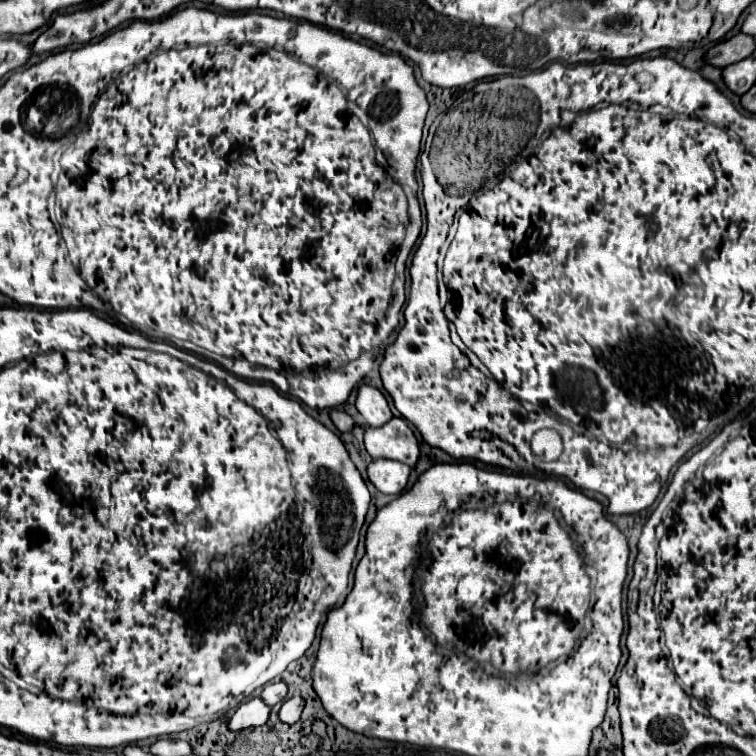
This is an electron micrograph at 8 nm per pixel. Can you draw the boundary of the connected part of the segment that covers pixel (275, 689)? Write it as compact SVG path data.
M275 682L275 684L267 684L259 696L267 706L275 706L285 698L285 694L287 694L287 686L283 682Z

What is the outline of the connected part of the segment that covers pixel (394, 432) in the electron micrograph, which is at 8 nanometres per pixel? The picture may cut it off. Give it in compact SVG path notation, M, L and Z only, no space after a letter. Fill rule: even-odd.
M391 418L377 428L367 426L365 448L371 458L389 458L407 466L415 466L419 458L417 438L403 418Z

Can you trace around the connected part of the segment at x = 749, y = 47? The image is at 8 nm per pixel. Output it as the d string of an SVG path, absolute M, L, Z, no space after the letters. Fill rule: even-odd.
M735 34L729 40L723 40L705 52L705 62L709 60L715 68L725 68L739 60L745 60L755 50L755 40L747 34Z

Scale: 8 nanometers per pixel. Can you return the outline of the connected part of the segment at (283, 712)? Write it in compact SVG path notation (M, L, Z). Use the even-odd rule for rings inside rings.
M293 696L293 698L285 700L279 708L279 722L295 724L301 716L301 710L303 710L303 698L301 696Z

